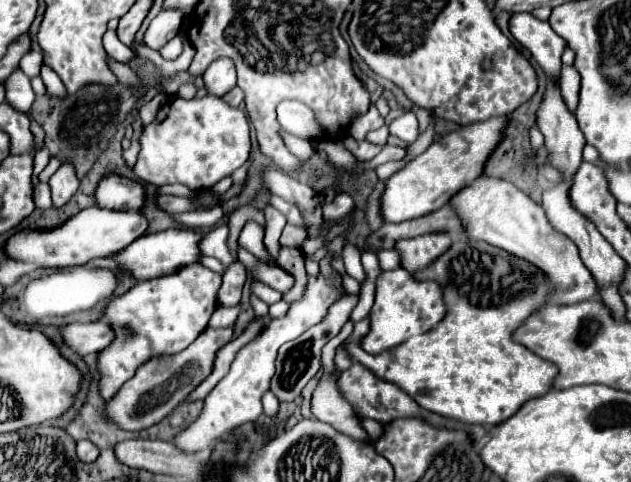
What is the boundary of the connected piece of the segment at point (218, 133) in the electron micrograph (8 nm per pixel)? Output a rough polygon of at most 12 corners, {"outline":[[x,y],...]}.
{"outline":[[221,97],[171,99],[143,127],[145,185],[213,187],[251,151]]}

